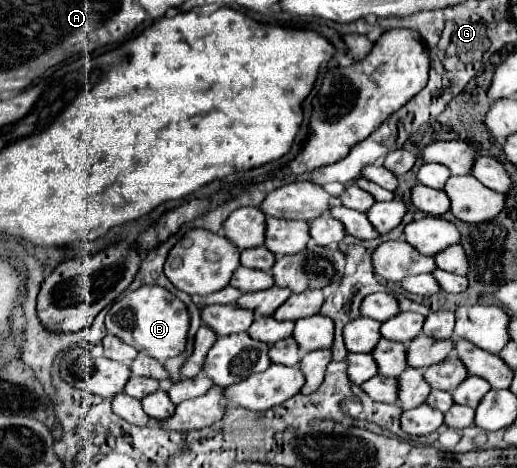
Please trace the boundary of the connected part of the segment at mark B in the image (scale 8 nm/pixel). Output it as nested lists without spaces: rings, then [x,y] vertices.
[[[142,286],[124,294],[110,306],[106,314],[106,330],[136,350],[144,350],[158,362],[166,362],[168,358],[176,358],[186,350],[190,314],[184,302],[162,286]]]

